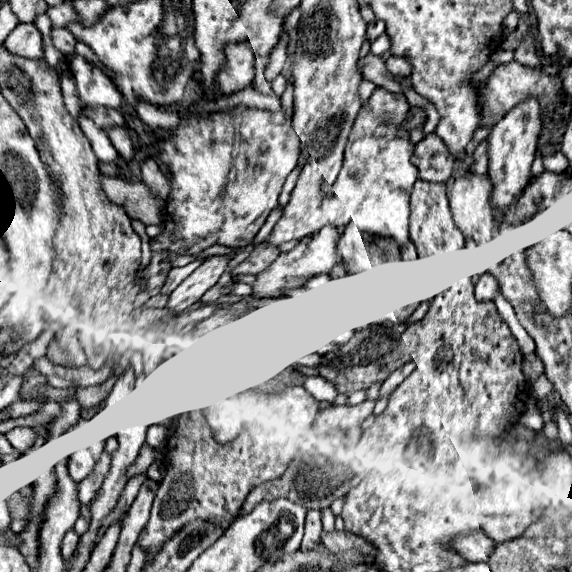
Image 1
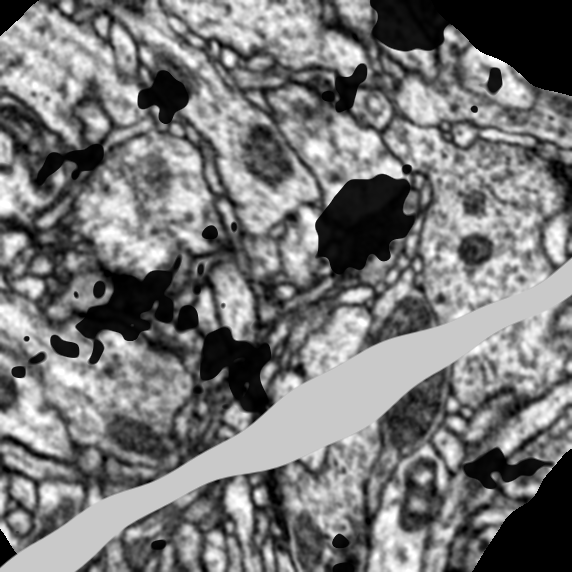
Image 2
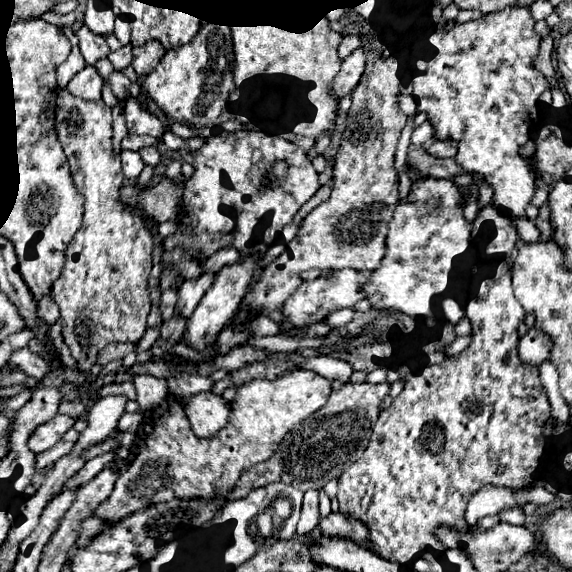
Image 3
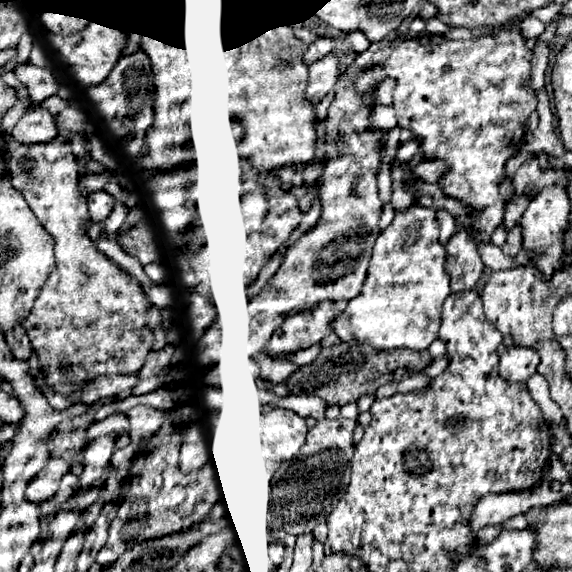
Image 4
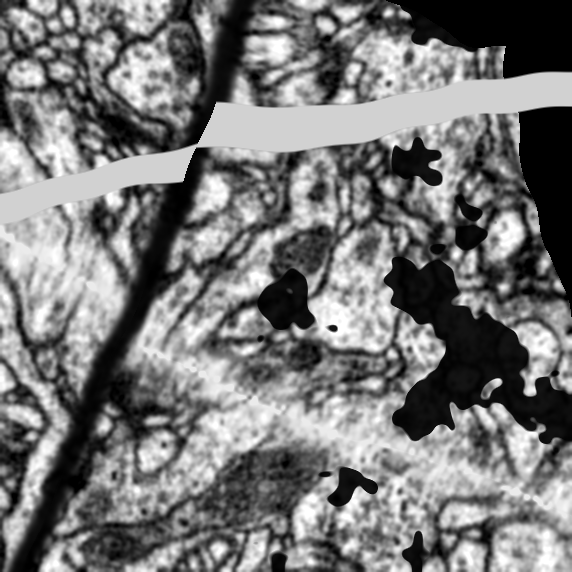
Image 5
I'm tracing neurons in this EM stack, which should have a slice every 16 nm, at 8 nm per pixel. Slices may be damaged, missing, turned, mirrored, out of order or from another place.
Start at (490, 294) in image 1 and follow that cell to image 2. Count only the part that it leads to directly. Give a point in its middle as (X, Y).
(465, 134)

